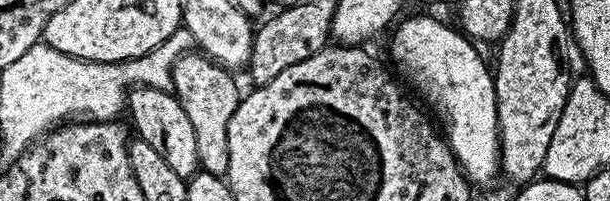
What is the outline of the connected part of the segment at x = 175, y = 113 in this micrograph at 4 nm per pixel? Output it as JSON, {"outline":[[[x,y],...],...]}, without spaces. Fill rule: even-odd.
{"outline":[[[134,86],[127,99],[127,114],[133,117],[133,126],[137,129],[136,137],[151,144],[151,148],[155,148],[155,152],[159,152],[159,156],[167,160],[167,165],[180,178],[188,180],[201,170],[195,128],[191,125],[187,112],[183,112],[183,104],[176,94],[150,86]]]}

